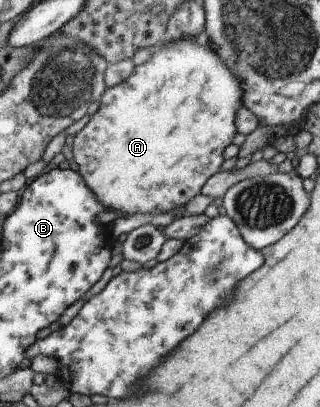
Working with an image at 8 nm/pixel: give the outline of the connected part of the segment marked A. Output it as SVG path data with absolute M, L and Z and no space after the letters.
M207 38L179 39L175 43L164 43L160 40L151 52L151 57L144 60L141 65L134 66L132 74L120 84L109 89L104 89L99 97L98 110L90 117L90 120L75 134L74 141L70 146L72 160L76 164L76 172L82 177L82 182L95 198L106 208L118 212L120 217L132 216L132 214L160 214L185 205L196 194L201 192L202 184L219 170L222 160L222 151L228 146L235 133L234 117L236 109L241 106L241 90L236 84L234 76L218 62L215 52L207 44Z

